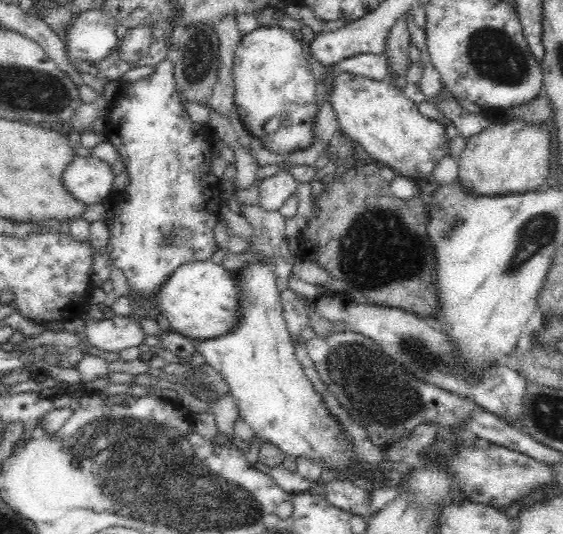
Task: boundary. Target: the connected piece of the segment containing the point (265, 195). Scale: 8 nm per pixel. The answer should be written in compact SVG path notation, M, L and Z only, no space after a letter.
M280 172L261 182L259 205L268 212L277 211L296 192L298 182L290 172Z

